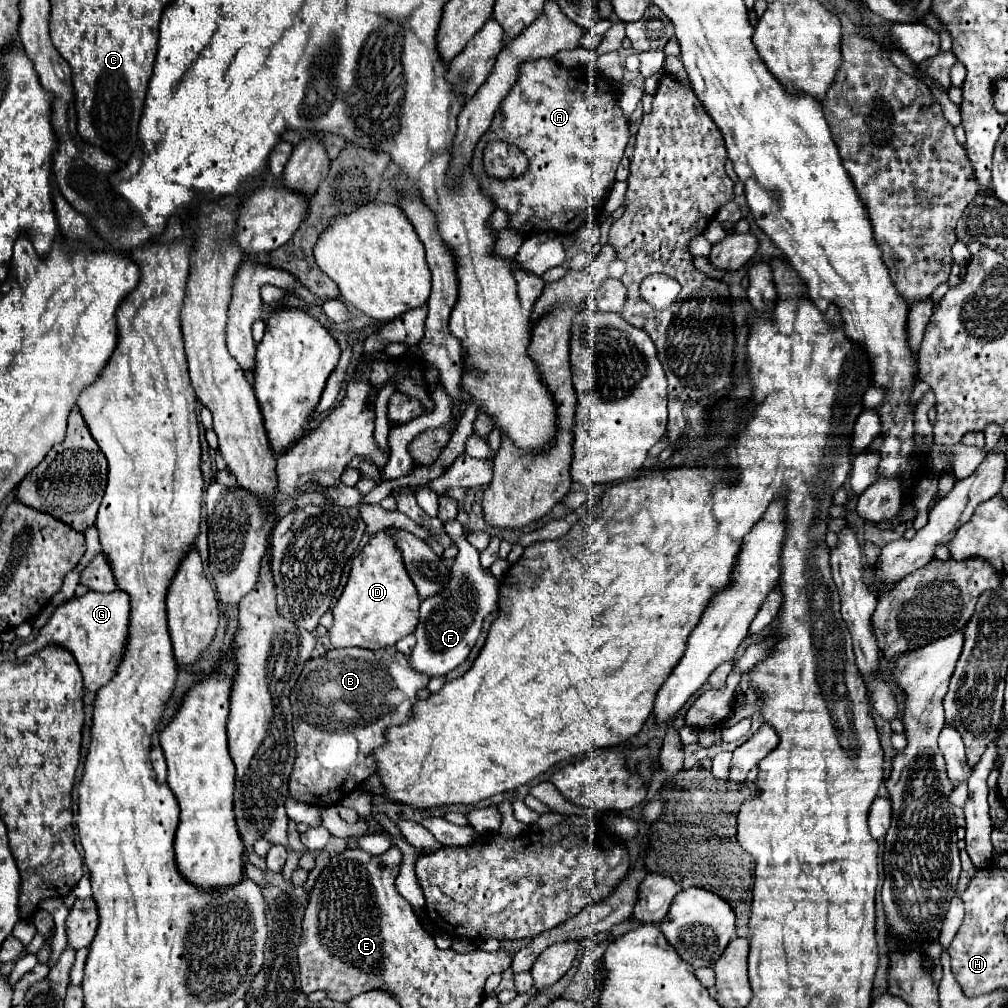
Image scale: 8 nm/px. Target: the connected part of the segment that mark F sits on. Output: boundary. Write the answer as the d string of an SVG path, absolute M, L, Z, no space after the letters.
M454 519L444 525L446 533L450 535L452 543L460 549L454 567L452 567L452 579L446 587L446 591L440 591L438 595L424 599L420 605L420 621L416 627L416 647L408 655L410 665L414 671L426 675L428 679L444 677L452 669L456 669L474 647L480 629L482 619L498 607L498 581L492 575L486 575L478 561L478 551L466 541L464 527Z

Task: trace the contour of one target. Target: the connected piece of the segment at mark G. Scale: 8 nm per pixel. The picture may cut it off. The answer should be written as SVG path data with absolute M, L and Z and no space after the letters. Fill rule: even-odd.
M120 589L112 593L88 591L86 595L72 597L70 601L56 607L52 617L38 631L36 641L32 645L18 647L16 657L24 659L26 655L40 651L46 643L60 645L74 655L82 671L86 689L98 691L100 687L104 687L104 683L110 683L110 679L116 673L116 667L124 657L128 645L128 625L130 625L130 597L124 591Z

